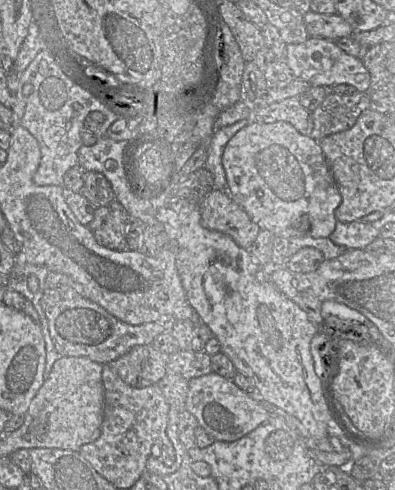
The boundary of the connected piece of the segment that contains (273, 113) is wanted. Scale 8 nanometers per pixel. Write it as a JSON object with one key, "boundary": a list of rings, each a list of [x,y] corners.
{"boundary":[[[292,97],[275,102],[257,112],[254,122],[274,123],[285,121],[305,136],[313,132],[312,114],[299,101],[299,97]]]}

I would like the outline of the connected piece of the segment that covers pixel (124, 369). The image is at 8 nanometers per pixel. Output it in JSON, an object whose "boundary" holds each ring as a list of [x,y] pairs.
{"boundary":[[[152,345],[136,346],[110,363],[113,371],[128,385],[144,388],[157,385],[166,375],[169,355]]]}

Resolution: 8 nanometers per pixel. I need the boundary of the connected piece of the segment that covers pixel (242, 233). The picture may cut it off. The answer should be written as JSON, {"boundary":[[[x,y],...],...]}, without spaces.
{"boundary":[[[214,189],[201,202],[201,224],[204,228],[230,236],[235,243],[249,250],[260,227],[228,194]]]}

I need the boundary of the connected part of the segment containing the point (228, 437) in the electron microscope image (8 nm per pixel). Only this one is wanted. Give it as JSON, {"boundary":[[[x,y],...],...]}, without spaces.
{"boundary":[[[214,372],[188,381],[186,410],[199,422],[215,440],[234,442],[242,439],[271,417],[271,409],[259,398],[240,389],[233,380]]]}

